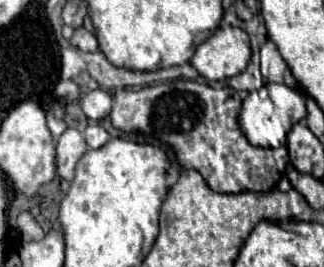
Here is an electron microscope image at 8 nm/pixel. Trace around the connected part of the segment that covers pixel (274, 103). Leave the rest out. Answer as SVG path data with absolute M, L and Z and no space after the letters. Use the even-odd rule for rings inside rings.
M267 82L263 88L249 92L243 98L243 108L241 108L241 130L247 136L247 140L253 146L261 146L261 148L279 148L285 146L289 128L296 122L301 122L307 116L307 108L305 108L305 96L295 92L293 88L285 86L285 84L273 84Z

